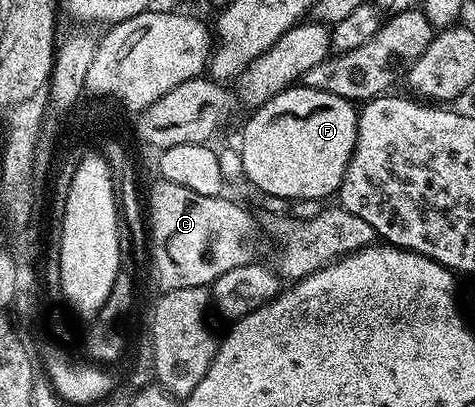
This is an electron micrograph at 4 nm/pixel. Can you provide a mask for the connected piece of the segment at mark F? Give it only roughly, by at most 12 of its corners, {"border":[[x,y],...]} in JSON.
{"border":[[292,86],[243,128],[243,176],[264,197],[338,193],[359,113]]}

